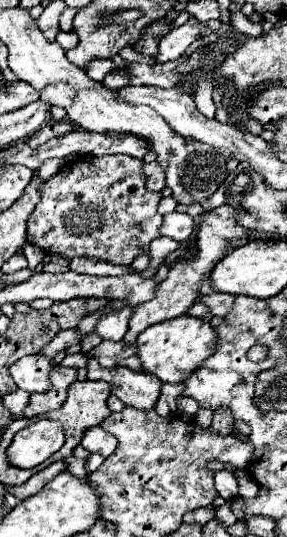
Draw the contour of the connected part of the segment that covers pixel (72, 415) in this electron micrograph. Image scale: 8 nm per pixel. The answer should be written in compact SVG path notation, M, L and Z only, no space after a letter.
M75 381L75 383L69 385L67 401L65 401L65 405L63 405L61 409L51 411L51 413L45 413L45 415L39 415L39 419L55 419L55 421L61 421L63 431L65 431L65 439L67 439L65 445L63 445L55 455L51 455L51 457L45 461L47 465L51 465L51 463L55 463L55 461L59 461L59 459L69 457L69 455L73 453L75 445L79 445L79 441L81 441L81 437L83 437L83 431L85 431L87 427L99 425L99 423L111 413L109 407L107 407L107 397L109 397L109 395L111 395L109 385L103 383L103 381Z

